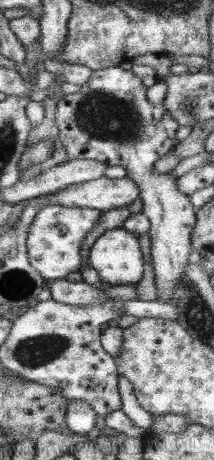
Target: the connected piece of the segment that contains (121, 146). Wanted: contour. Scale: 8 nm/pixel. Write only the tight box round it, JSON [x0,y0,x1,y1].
[55,66,195,299]

